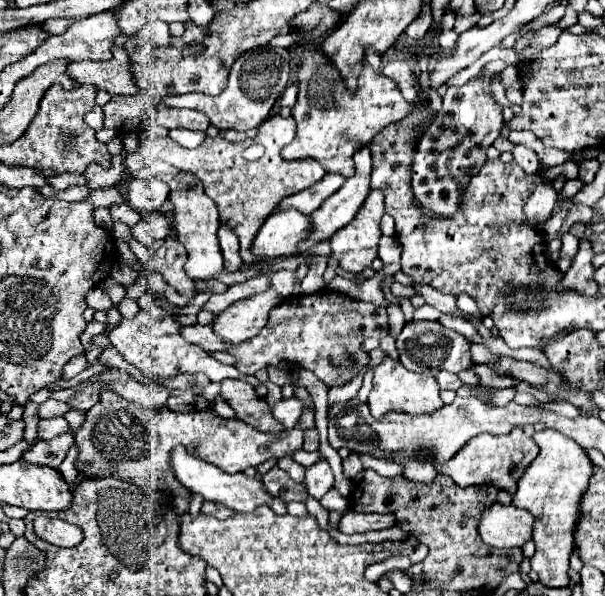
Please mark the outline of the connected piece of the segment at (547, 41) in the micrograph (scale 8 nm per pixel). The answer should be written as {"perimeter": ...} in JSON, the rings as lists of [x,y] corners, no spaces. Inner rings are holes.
{"perimeter":[[[545,26],[545,28],[541,28],[541,30],[537,32],[535,44],[531,44],[531,46],[547,48],[547,46],[551,46],[551,44],[559,38],[559,34],[561,34],[561,28],[557,28],[557,26]]]}

